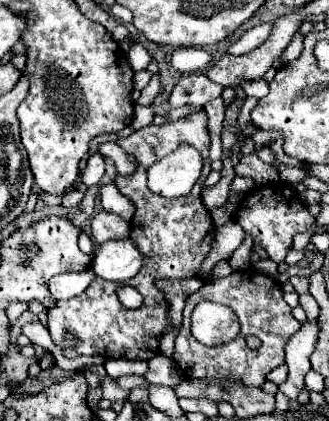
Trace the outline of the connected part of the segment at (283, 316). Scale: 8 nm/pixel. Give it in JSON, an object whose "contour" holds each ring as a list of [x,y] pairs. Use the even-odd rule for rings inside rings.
{"contour":[[[237,270],[225,278],[207,280],[195,294],[191,294],[187,298],[185,312],[183,312],[183,326],[175,338],[173,360],[179,364],[179,368],[183,370],[183,374],[187,378],[197,378],[197,380],[219,378],[219,380],[241,382],[241,384],[245,382],[245,386],[261,386],[265,382],[265,374],[269,370],[285,364],[283,348],[299,328],[301,328],[301,322],[297,322],[293,318],[291,308],[283,300],[283,290],[275,280],[271,280],[267,274],[261,274],[255,270],[247,270],[247,272]],[[201,300],[215,300],[219,304],[233,308],[233,312],[239,316],[239,322],[241,322],[241,334],[233,342],[209,348],[209,346],[201,346],[201,342],[197,342],[193,338],[193,334],[189,330],[191,312],[193,312],[195,304],[199,304]],[[249,334],[259,336],[259,340],[261,340],[259,350],[247,348],[245,338]]]}

